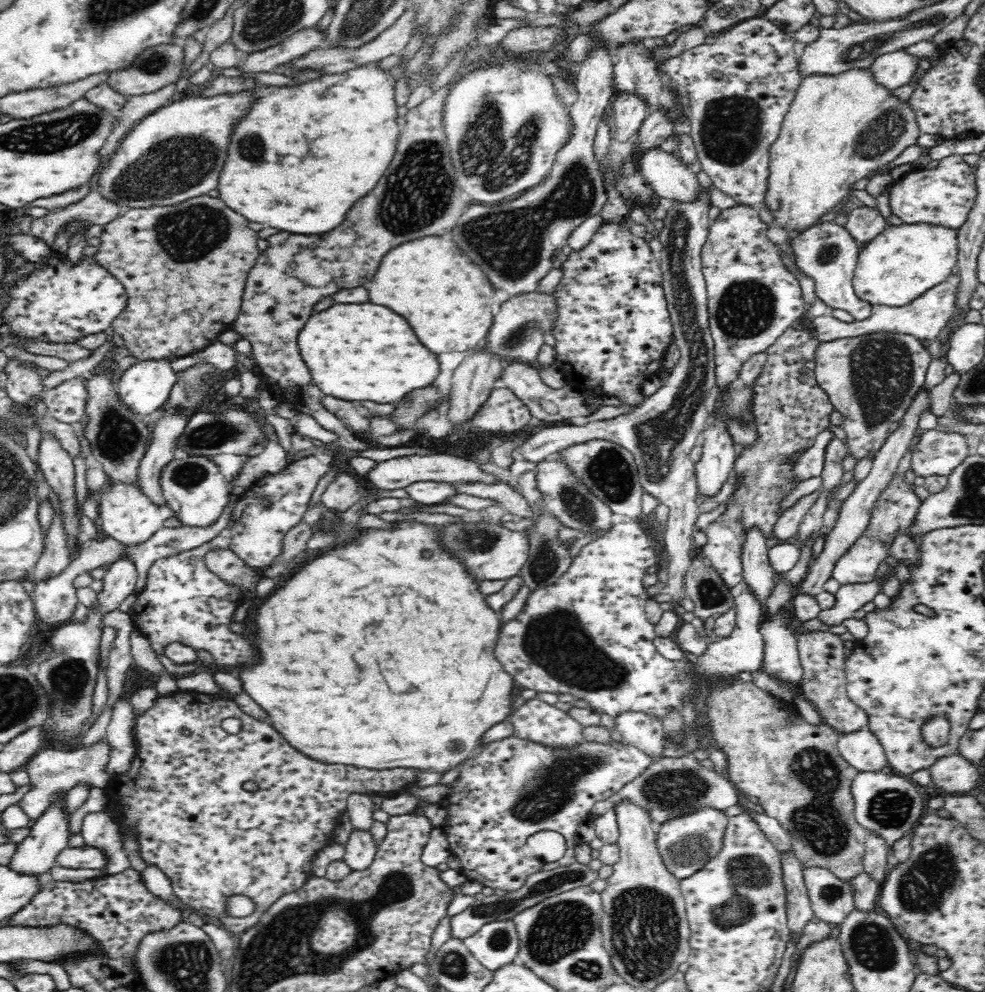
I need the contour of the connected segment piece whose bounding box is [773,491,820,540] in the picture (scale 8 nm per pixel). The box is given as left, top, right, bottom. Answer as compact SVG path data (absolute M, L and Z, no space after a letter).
M814 491L810 494L801 496L789 509L786 509L778 518L776 526L774 526L774 538L776 540L786 540L796 535L798 528L806 513L816 501L820 498L820 492Z

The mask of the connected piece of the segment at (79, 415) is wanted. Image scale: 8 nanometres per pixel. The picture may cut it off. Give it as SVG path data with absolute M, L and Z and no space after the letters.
M77 377L44 391L41 398L48 407L48 416L62 423L80 424L86 418L88 391L84 382Z

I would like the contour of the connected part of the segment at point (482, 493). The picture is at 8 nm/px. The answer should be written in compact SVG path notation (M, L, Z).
M450 482L454 485L456 493L470 494L470 496L479 496L480 498L490 498L496 500L514 517L521 518L532 517L530 504L522 495L520 487L512 487L508 482Z

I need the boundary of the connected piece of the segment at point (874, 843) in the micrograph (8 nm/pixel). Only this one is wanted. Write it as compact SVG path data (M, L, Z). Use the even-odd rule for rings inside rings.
M869 833L862 858L863 872L882 886L888 876L888 845L882 837Z

